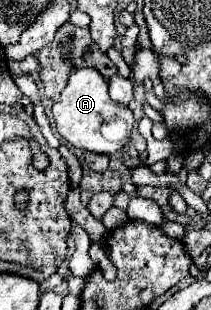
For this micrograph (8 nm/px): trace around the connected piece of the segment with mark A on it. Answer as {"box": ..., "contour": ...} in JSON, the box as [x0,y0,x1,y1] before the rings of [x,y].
{"box":[51,67,133,155],"contour":[[[91,67],[73,71],[67,87],[61,91],[59,99],[53,103],[51,113],[55,117],[59,135],[67,139],[73,147],[79,147],[83,151],[109,155],[109,153],[121,151],[129,143],[129,135],[133,127],[133,113],[127,107],[117,105],[109,99],[107,81],[103,79],[99,71]]]}

